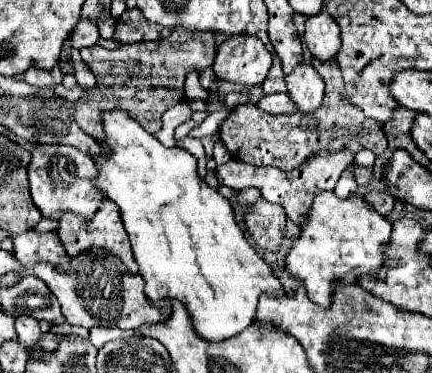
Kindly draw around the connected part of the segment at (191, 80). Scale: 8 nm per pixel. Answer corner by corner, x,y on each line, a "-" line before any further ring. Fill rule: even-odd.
199,73
187,75
187,81
185,81
185,97
187,97
189,101
193,101
193,99
203,99
203,101
207,101
207,99
209,99
209,91
203,89
201,83
199,83

